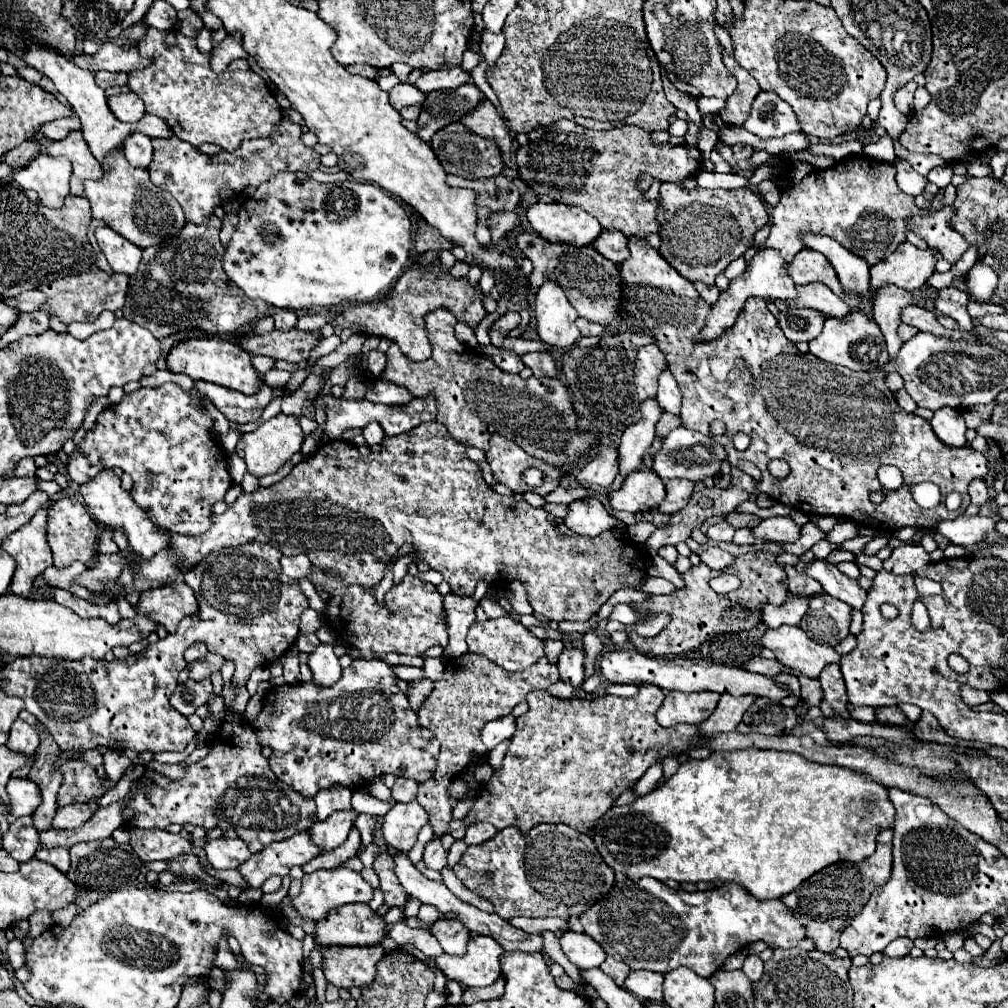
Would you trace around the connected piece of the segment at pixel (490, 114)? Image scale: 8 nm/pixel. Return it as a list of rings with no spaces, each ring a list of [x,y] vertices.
[[[483,99],[471,113],[467,113],[463,117],[463,125],[485,139],[493,139],[501,149],[503,163],[507,165],[511,161],[513,141],[509,137],[509,129],[489,99]]]

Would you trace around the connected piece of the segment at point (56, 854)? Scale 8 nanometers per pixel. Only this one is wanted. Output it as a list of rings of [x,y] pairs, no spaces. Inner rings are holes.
[[[55,847],[55,849],[39,849],[35,851],[35,859],[51,863],[53,867],[57,867],[61,873],[69,871],[69,851],[63,847]]]

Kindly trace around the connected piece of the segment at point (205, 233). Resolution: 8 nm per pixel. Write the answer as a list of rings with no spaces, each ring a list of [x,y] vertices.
[[[211,215],[207,223],[185,223],[179,235],[159,245],[145,247],[139,271],[129,277],[127,305],[131,321],[147,327],[157,339],[171,333],[195,329],[207,335],[241,335],[259,317],[271,313],[271,305],[253,301],[235,283],[231,283],[221,267],[223,245],[219,241],[221,219]]]

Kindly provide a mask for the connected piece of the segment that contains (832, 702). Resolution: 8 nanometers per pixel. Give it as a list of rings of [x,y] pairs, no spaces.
[[[835,663],[827,665],[819,675],[819,683],[823,689],[823,701],[819,705],[823,717],[841,715],[847,719],[849,717],[847,691],[845,691],[845,683],[843,683],[843,675],[841,675],[839,665],[835,665]]]

